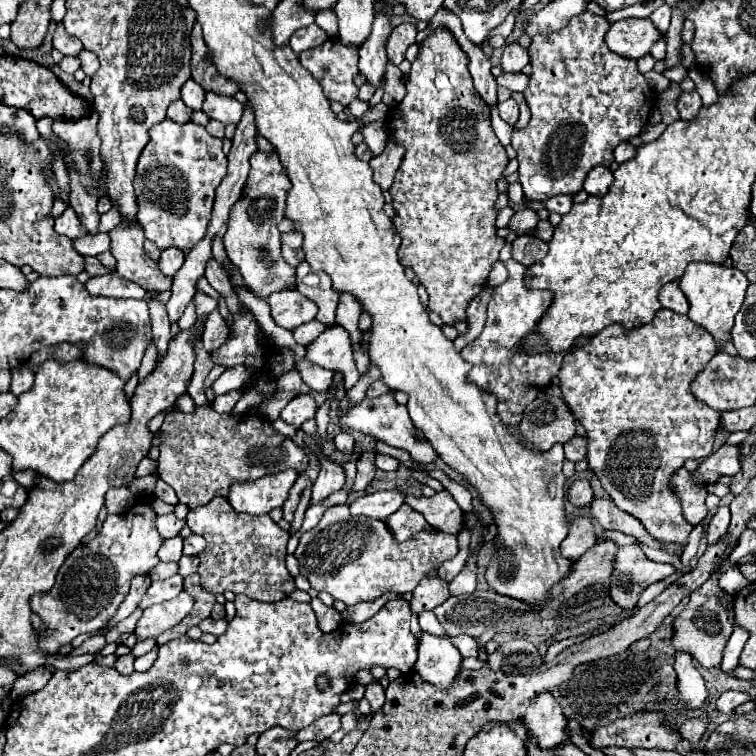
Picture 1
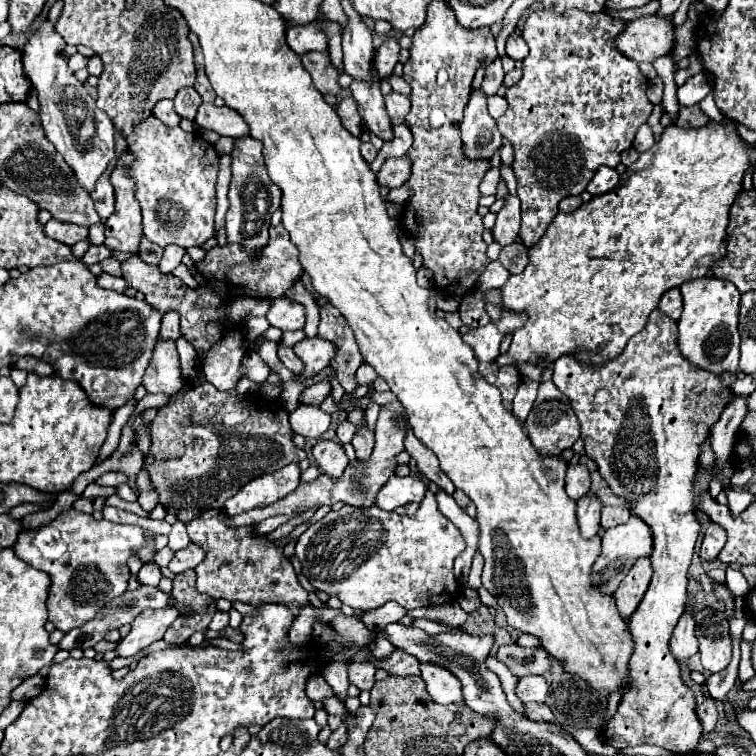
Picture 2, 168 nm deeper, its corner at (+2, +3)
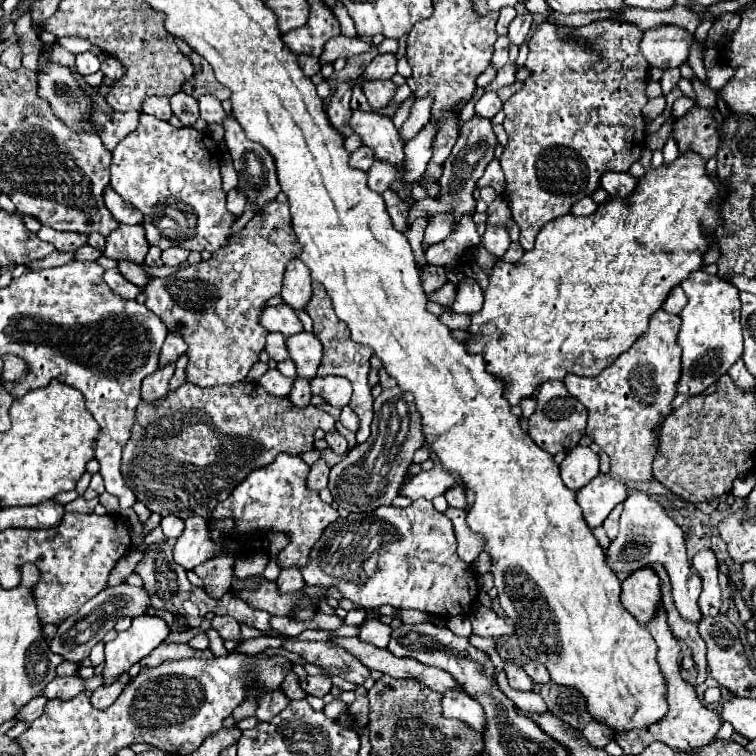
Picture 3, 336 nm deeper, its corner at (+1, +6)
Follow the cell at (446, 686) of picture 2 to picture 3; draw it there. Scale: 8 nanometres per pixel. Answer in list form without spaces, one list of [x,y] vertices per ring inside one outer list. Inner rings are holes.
[[[447,690],[447,694],[443,694],[441,698],[441,706],[443,716],[459,718],[467,722],[471,728],[483,732],[483,708],[465,690]]]

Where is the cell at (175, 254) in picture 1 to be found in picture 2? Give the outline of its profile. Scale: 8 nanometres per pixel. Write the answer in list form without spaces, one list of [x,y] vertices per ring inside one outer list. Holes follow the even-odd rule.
[[[168,245],[168,247],[164,249],[162,261],[158,263],[158,269],[160,269],[162,273],[172,273],[172,269],[180,265],[184,253],[186,253],[186,251],[184,251],[182,247],[178,247],[178,245]]]

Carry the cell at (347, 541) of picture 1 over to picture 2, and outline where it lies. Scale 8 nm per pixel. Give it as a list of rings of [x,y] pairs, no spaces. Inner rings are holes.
[[[430,491],[422,499],[416,515],[406,517],[394,511],[384,511],[380,507],[354,509],[342,507],[340,511],[330,511],[324,519],[312,523],[296,541],[296,557],[302,563],[304,577],[318,589],[328,595],[338,597],[344,605],[356,611],[372,611],[382,607],[388,601],[400,603],[404,609],[444,605],[450,601],[458,601],[460,589],[458,579],[452,571],[452,563],[462,553],[466,543],[462,535],[446,517],[438,513],[436,497]]]

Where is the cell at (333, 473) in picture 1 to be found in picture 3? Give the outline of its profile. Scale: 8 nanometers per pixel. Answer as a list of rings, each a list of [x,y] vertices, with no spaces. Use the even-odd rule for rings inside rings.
[[[329,432],[329,434],[325,434],[325,440],[327,440],[327,444],[329,444],[329,448],[337,454],[337,456],[341,456],[341,454],[347,454],[347,440],[339,434],[339,432]]]

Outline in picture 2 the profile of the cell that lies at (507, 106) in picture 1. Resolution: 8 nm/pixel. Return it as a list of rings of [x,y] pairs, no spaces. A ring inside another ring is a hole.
[[[498,95],[486,97],[486,103],[488,103],[488,113],[494,119],[498,119],[504,113],[504,109],[506,109],[506,99],[504,97],[498,97]]]

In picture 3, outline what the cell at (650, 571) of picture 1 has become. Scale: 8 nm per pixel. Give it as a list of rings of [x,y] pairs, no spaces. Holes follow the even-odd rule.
[[[643,566],[621,582],[621,602],[641,624],[649,622],[659,602],[659,576],[653,568]]]

